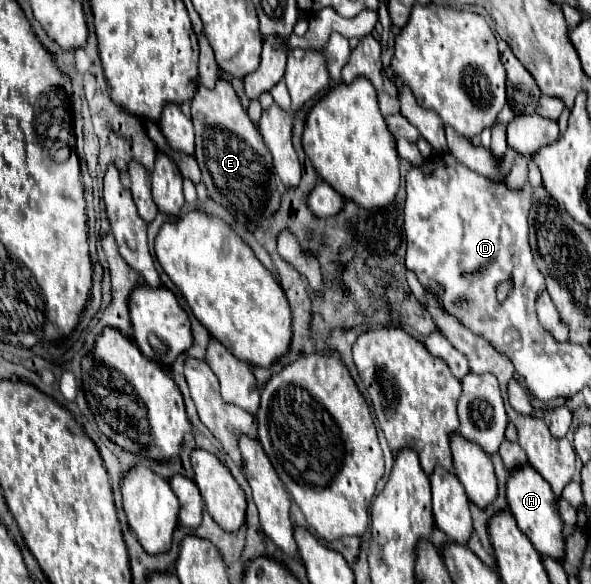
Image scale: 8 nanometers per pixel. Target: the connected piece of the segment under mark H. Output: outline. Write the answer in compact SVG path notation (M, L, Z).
M523 465L511 473L507 481L507 501L511 513L517 519L519 529L529 537L539 555L561 561L565 557L565 537L563 537L563 519L559 515L557 499L549 489L549 483L531 465Z

